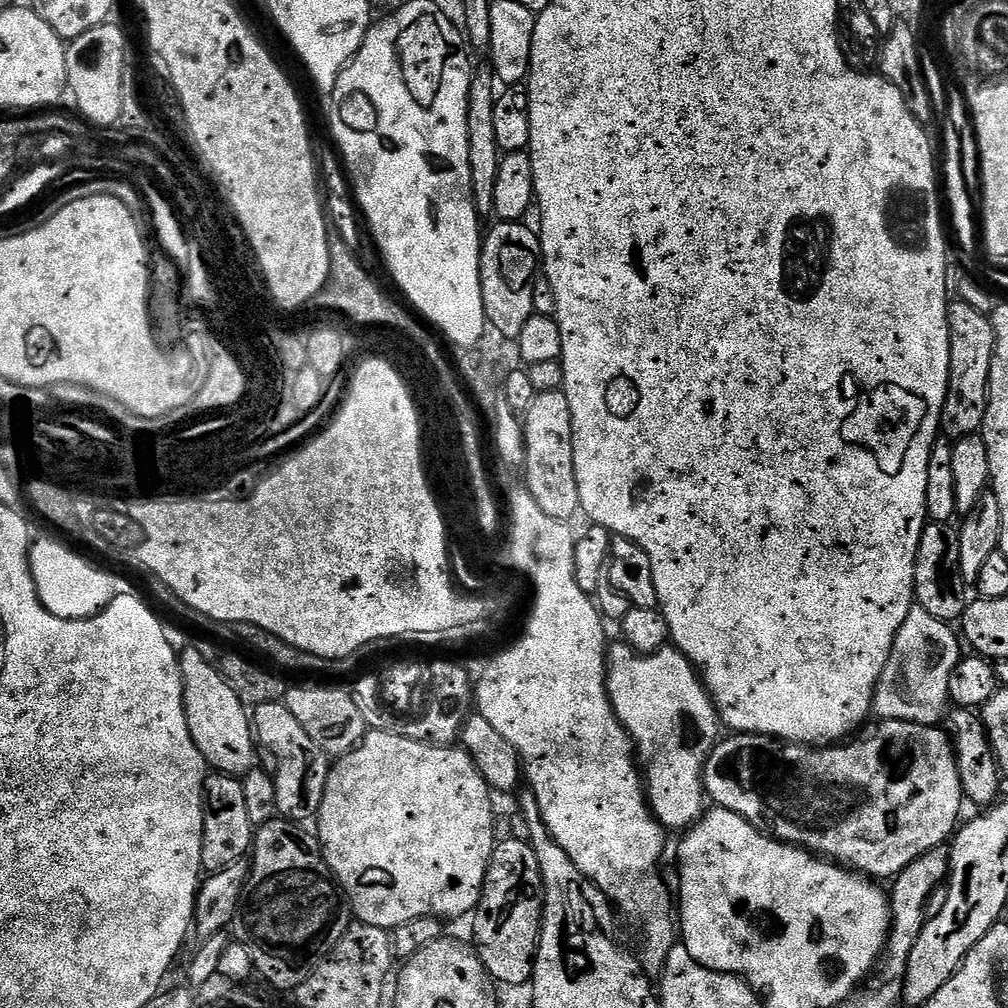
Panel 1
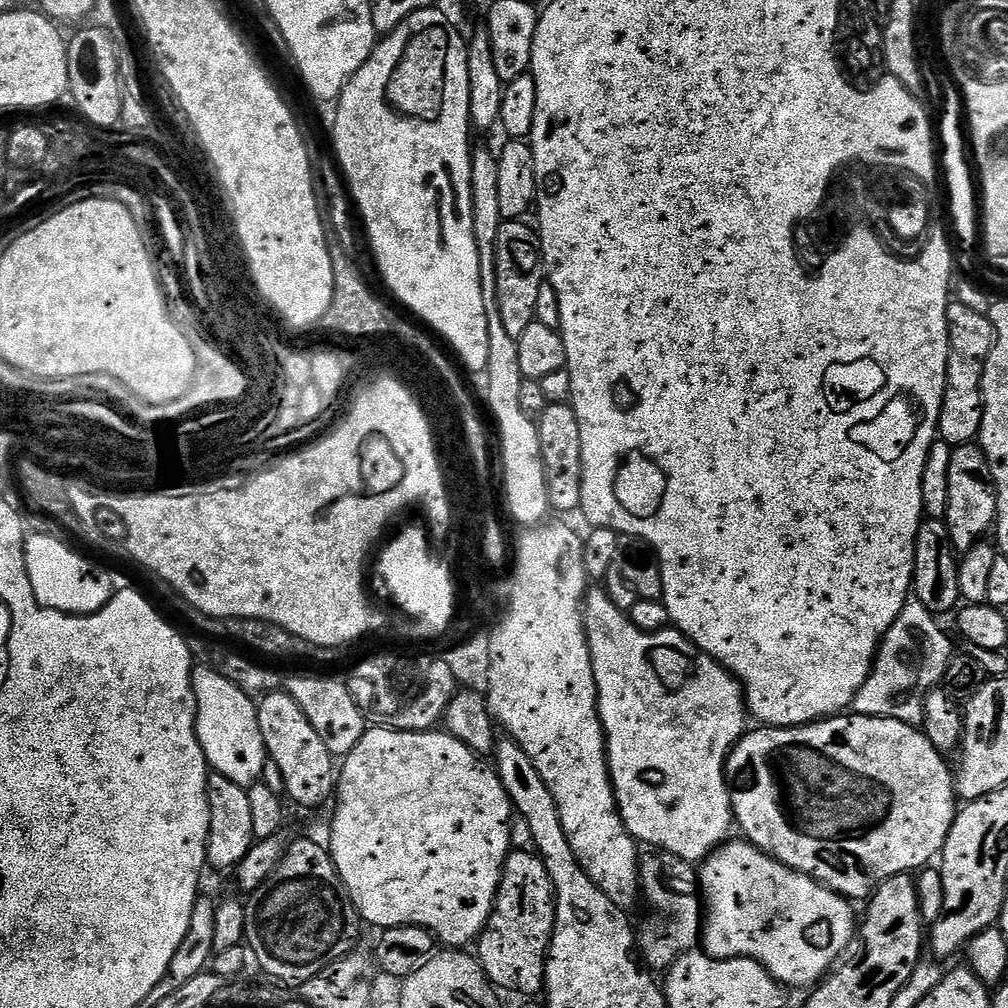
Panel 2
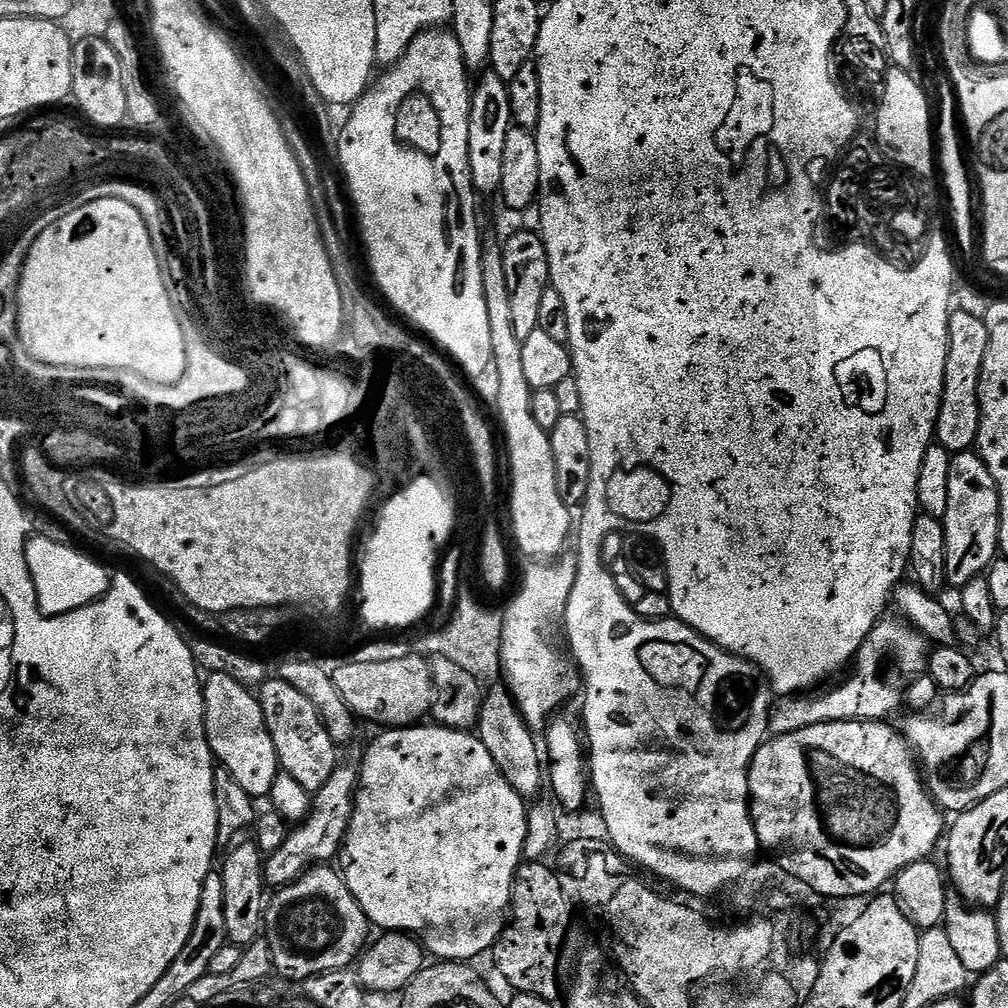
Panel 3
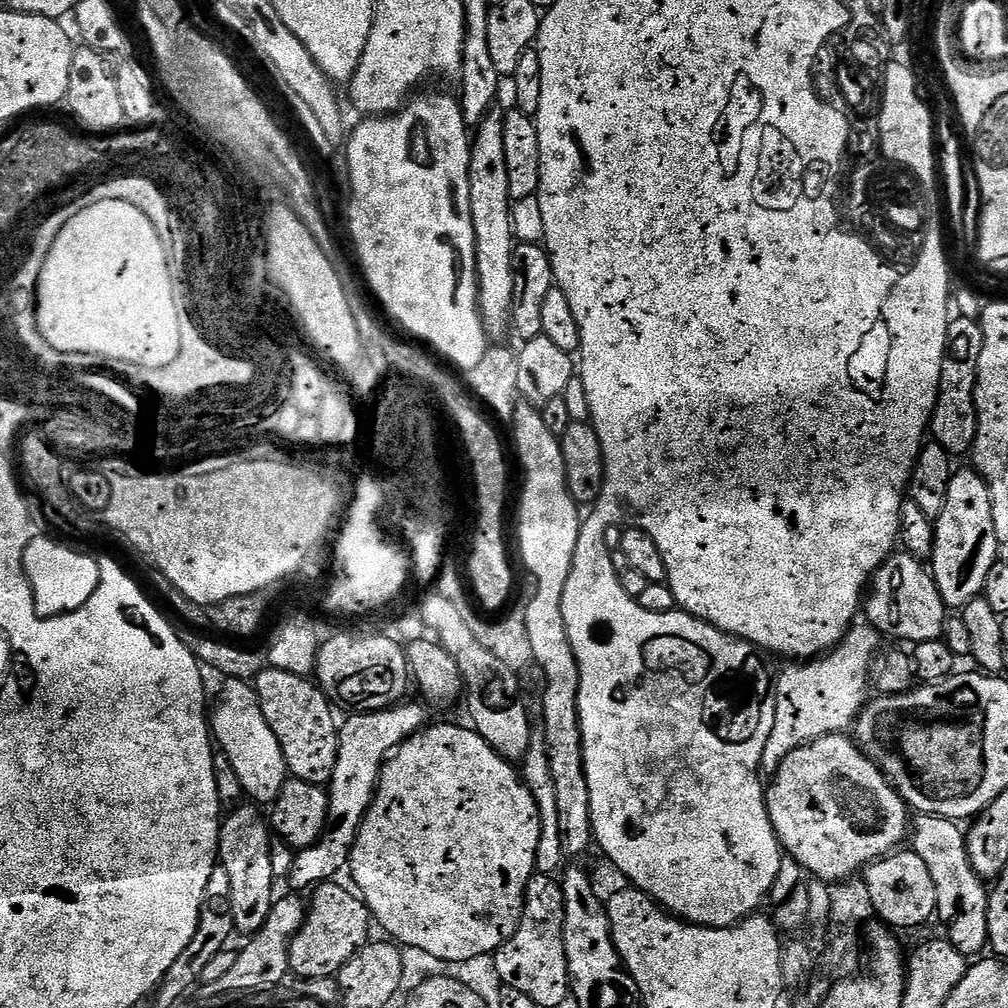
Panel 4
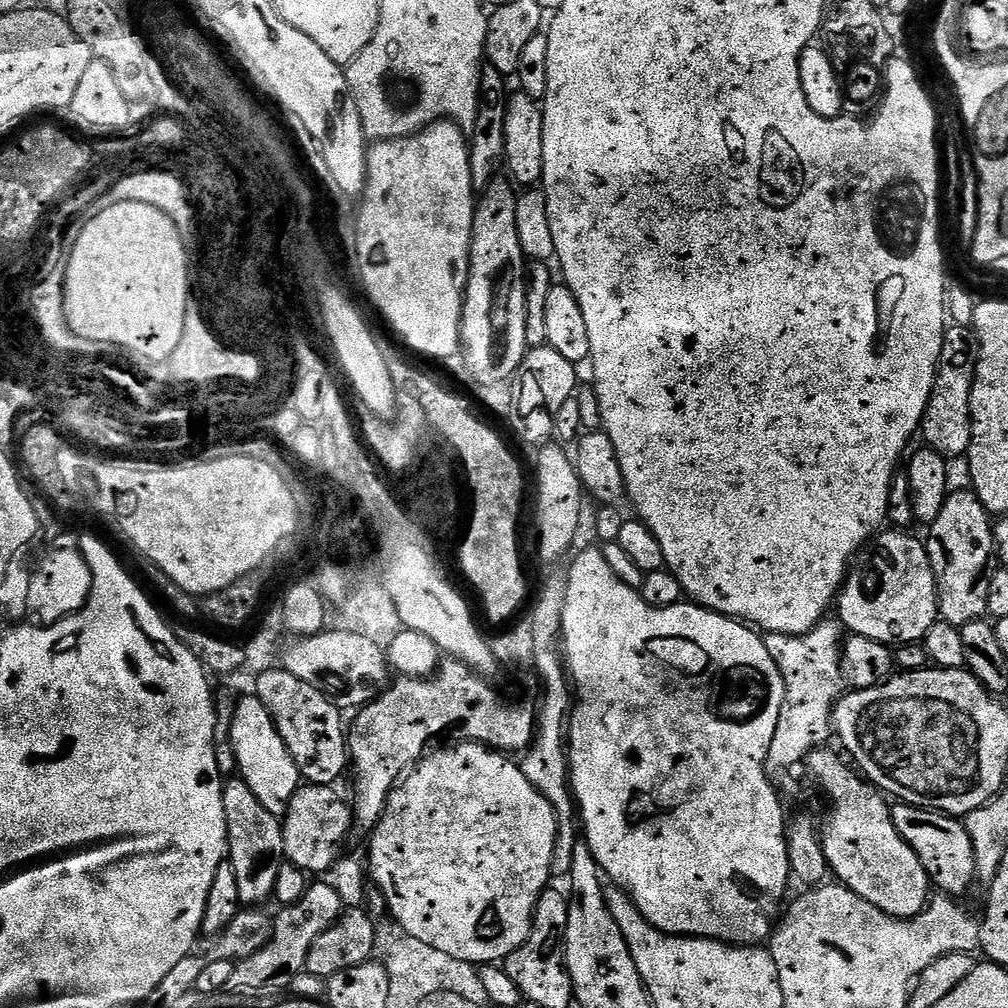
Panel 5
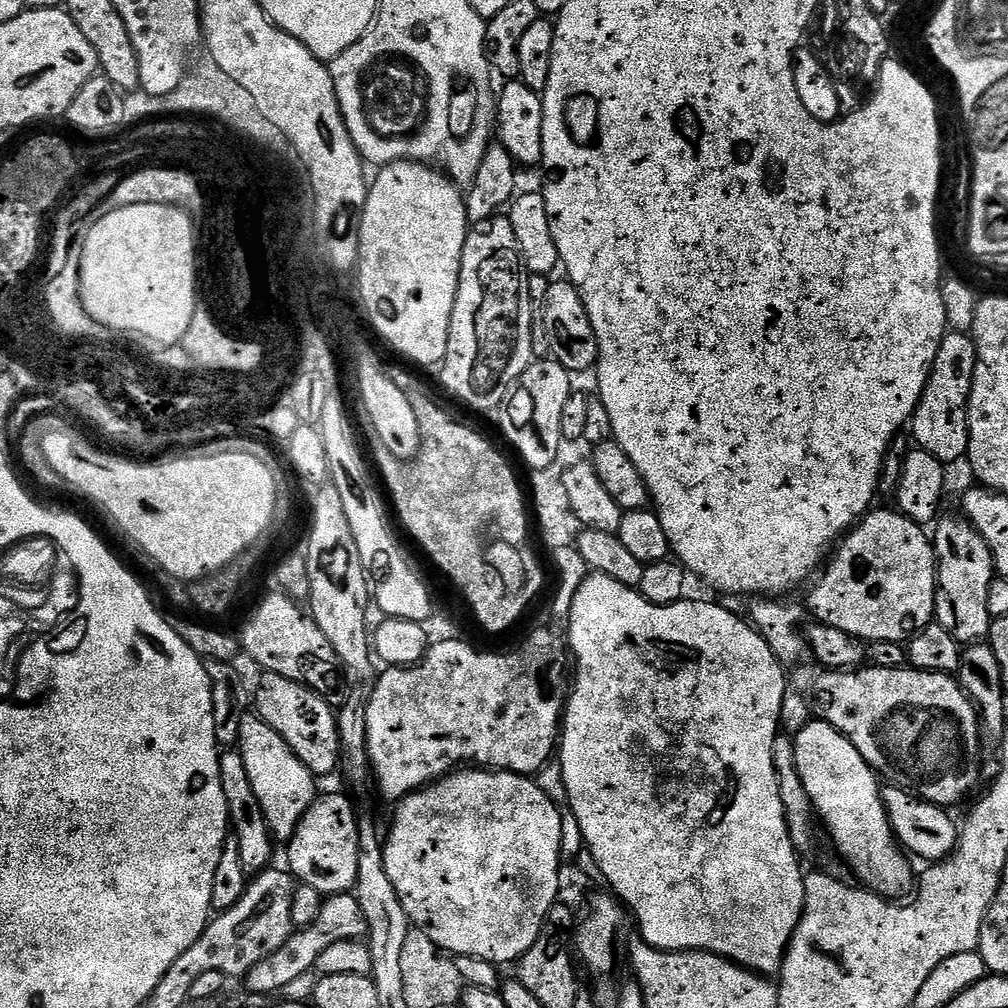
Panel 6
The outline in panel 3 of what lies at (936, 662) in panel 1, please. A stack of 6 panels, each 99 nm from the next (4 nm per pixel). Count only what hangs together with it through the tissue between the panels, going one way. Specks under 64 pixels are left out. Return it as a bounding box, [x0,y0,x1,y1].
[769,619,930,735]

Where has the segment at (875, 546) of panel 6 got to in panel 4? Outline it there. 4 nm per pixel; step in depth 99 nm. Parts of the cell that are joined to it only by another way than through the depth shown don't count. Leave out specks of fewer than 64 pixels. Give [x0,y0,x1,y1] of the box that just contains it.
[862,550,946,645]

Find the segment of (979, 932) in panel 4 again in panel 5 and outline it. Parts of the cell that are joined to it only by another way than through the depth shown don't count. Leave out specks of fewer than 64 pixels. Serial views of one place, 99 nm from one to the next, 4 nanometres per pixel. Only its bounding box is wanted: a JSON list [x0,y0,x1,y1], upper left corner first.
[891,803,977,898]

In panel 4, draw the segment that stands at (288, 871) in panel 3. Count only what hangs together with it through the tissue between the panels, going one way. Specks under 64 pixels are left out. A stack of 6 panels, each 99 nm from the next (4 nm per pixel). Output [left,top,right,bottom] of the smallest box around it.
[286,702,425,894]

